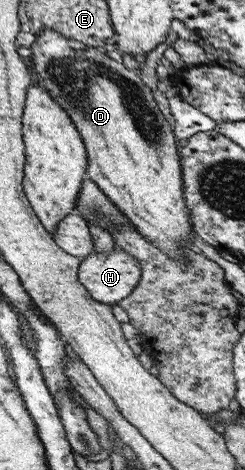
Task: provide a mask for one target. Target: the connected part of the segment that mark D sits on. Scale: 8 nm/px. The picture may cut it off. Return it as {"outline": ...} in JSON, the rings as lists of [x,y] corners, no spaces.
{"outline":[[[43,31],[29,48],[34,72],[54,102],[68,114],[82,139],[86,151],[88,179],[122,212],[134,230],[170,260],[184,260],[180,248],[191,242],[192,221],[182,197],[182,174],[178,143],[168,120],[158,111],[150,88],[123,63],[110,59],[101,49],[86,47],[81,42],[63,38],[53,31]]]}

